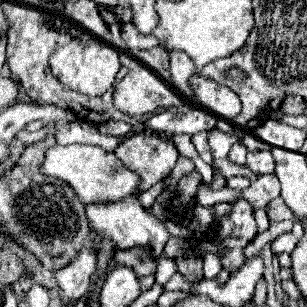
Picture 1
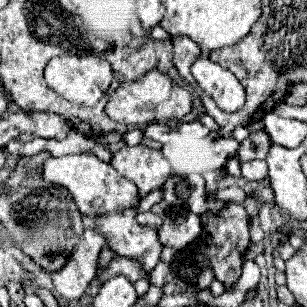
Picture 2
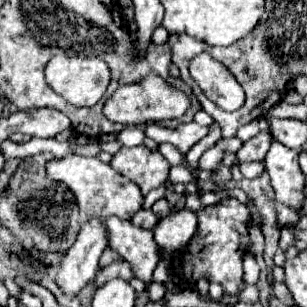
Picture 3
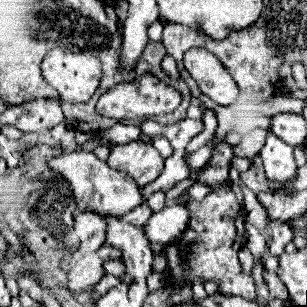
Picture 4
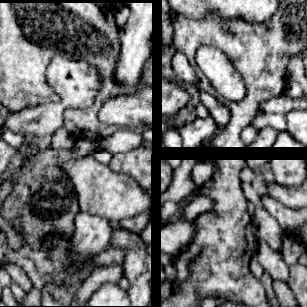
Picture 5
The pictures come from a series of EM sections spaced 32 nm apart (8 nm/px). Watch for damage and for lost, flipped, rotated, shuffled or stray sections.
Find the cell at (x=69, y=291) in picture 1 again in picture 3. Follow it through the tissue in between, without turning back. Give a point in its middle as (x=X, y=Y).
(x=81, y=263)

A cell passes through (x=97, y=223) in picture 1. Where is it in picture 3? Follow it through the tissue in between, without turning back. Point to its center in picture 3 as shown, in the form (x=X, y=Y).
(x=138, y=245)

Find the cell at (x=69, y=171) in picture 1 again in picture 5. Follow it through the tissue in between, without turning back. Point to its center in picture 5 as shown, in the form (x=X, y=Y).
(x=114, y=197)

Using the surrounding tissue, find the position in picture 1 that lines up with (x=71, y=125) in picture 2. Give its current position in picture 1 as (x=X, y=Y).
(x=76, y=116)

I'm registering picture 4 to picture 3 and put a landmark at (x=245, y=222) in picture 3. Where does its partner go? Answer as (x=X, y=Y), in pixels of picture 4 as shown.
(x=241, y=217)

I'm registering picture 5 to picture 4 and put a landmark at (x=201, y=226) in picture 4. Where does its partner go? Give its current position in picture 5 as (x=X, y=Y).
(x=212, y=237)

